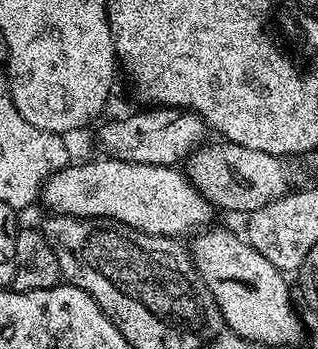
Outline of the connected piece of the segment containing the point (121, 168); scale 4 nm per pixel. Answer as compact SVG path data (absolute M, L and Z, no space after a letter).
M108 158L100 159L93 160L90 164L70 163L69 167L49 177L41 185L40 203L45 203L49 207L48 211L58 216L81 216L85 220L118 220L121 224L152 236L181 238L184 232L192 233L214 223L213 205L207 202L207 198L203 198L203 194L199 194L199 190L193 188L193 183L184 171L173 166L151 166Z

